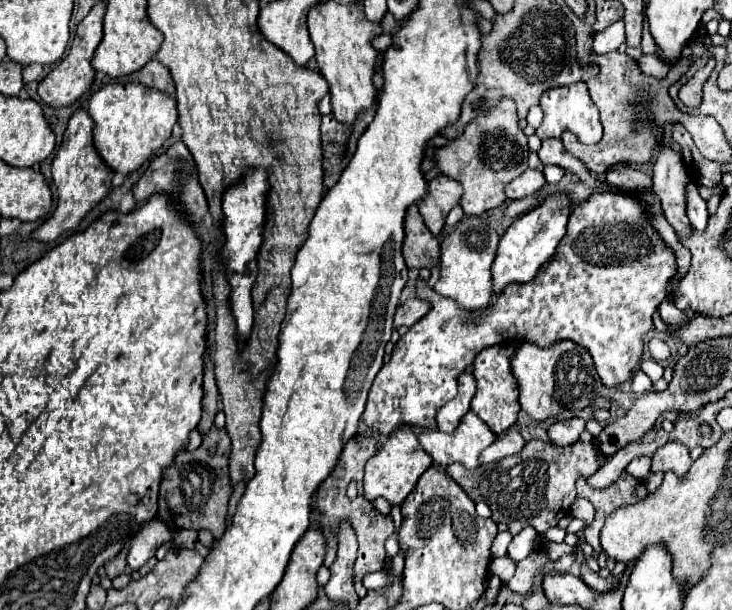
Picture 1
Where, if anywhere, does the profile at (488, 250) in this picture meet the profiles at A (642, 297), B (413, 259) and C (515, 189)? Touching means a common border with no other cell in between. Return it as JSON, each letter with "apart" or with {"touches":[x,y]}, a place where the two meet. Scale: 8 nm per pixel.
{"A":{"touches":[460,304]},"B":{"touches":[440,253]},"C":"apart"}

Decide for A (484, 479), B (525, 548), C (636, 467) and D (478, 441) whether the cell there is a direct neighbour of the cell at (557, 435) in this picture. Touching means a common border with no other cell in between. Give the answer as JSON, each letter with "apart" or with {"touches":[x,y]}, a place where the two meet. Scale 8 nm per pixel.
{"A":{"touches":[560,448]},"B":"apart","C":"apart","D":"apart"}

